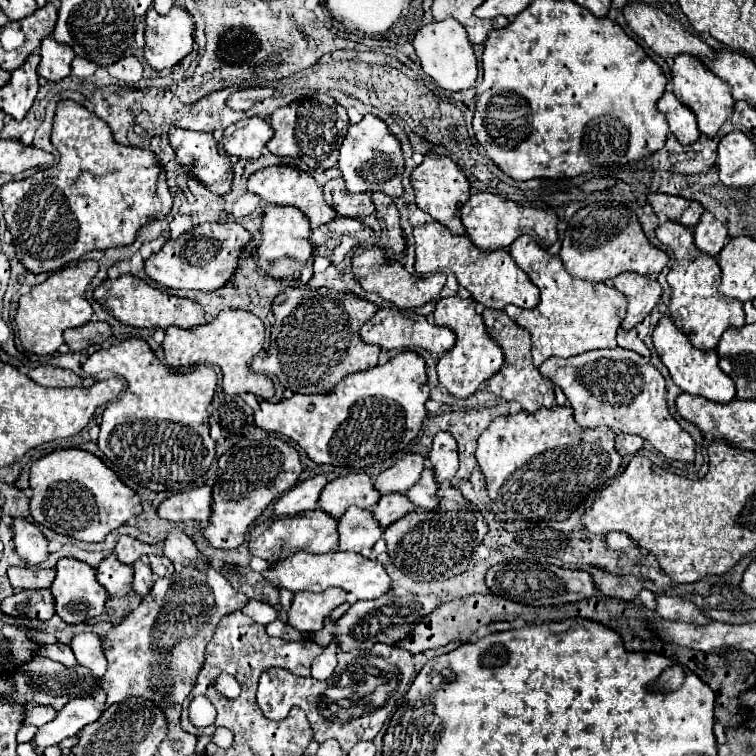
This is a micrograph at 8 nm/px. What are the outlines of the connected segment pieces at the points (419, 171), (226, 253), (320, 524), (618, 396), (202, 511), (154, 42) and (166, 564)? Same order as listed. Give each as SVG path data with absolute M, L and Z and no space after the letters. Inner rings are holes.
M426 154L424 162L418 168L414 168L410 182L416 192L416 204L420 210L428 212L436 222L444 224L452 234L464 234L464 226L458 218L458 210L470 198L470 182L464 176L464 172L452 162L452 158Z
M200 224L178 240L168 240L166 246L146 260L146 274L166 288L210 292L222 288L236 272L242 250L250 244L252 234L240 224Z
M312 510L306 512L302 516L280 516L280 518L272 518L266 526L258 524L252 532L250 532L250 554L258 556L262 560L268 562L278 562L284 560L288 556L292 556L296 550L304 550L310 554L326 554L332 552L338 544L338 524L332 516L326 516L326 512L320 510Z
M622 348L590 350L566 360L550 358L540 366L540 374L564 390L580 426L614 426L614 432L642 436L666 458L694 462L692 436L668 412L664 376L644 356Z
M200 486L188 492L174 494L158 506L158 516L170 522L208 522L210 518L210 488Z
M152 8L146 12L146 46L144 60L154 70L176 66L194 44L194 20L182 8L172 8L166 16L156 14Z
M148 556L148 564L152 568L152 572L158 576L158 578L166 578L166 576L172 576L174 574L174 566L172 562L166 558L166 556Z

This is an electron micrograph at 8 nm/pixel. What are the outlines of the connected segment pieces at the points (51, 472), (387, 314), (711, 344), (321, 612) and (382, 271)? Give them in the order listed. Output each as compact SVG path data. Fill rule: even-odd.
M78 448L56 450L36 460L30 470L30 488L32 518L58 534L82 542L102 542L108 532L142 512L138 494L124 486L100 458Z
M380 308L362 328L360 328L360 338L366 340L366 344L376 344L386 350L394 348L408 348L408 346L418 346L428 350L430 354L436 354L442 358L442 354L450 352L454 348L454 332L450 328L442 328L436 324L430 324L424 316L412 314L412 312L402 312L398 308Z
M666 222L664 226L656 228L656 238L668 246L674 254L674 266L668 272L668 284L672 288L670 300L670 316L674 324L688 336L690 344L700 350L712 350L718 346L720 336L728 328L742 328L744 326L744 308L742 302L730 300L718 292L720 284L720 266L716 258L702 256L694 248L692 232L678 222Z
M326 588L324 592L298 592L292 598L288 610L288 624L300 632L318 632L322 630L324 620L330 616L332 608L346 602L346 592L340 588Z
M376 246L358 248L352 256L352 274L360 282L366 292L376 292L384 300L396 304L398 308L418 308L432 300L436 300L444 288L446 274L430 274L430 276L412 276L398 262L390 262L384 258L384 252Z

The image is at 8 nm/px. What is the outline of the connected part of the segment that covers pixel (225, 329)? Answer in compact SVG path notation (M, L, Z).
M222 310L210 324L196 326L192 330L182 330L176 326L170 326L166 330L166 338L162 342L166 364L170 368L180 366L196 366L196 364L216 364L222 368L222 388L224 394L242 394L252 392L264 400L270 400L274 396L274 384L264 374L258 374L250 368L252 358L262 350L264 346L264 324L254 314L246 310Z

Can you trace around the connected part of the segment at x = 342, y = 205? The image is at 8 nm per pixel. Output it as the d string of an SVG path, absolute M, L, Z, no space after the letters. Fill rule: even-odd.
M332 180L324 186L326 204L332 206L340 216L348 218L364 218L374 212L374 204L370 194L352 194L346 190L344 182Z

